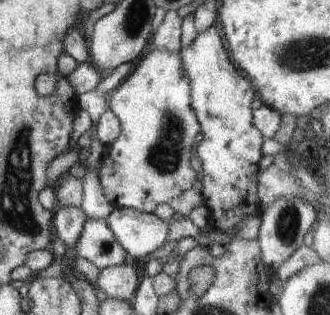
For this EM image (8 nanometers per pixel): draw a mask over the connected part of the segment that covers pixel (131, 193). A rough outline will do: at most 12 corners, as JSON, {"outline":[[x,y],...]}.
{"outline":[[148,47],[107,104],[99,180],[153,214],[188,191],[201,127],[181,53]]}

